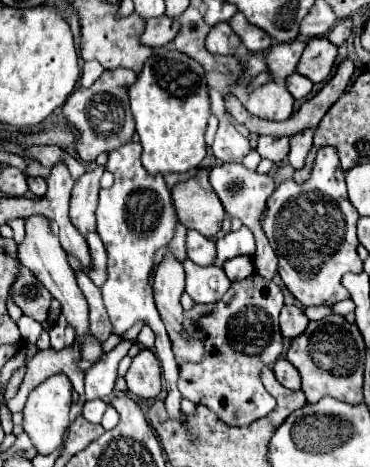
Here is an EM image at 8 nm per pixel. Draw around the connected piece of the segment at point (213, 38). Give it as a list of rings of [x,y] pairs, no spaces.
[[[218,23],[218,25],[210,27],[210,33],[206,37],[206,49],[210,53],[234,55],[238,47],[240,47],[240,39],[228,23]]]

